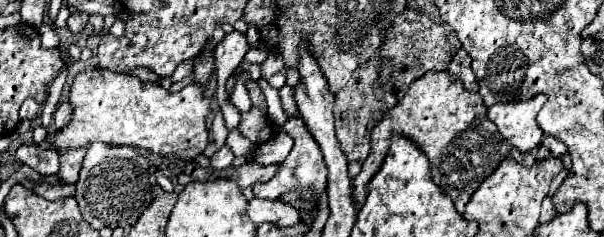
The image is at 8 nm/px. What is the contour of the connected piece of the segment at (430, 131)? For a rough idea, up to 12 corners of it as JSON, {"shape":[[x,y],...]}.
{"shape":[[426,72],[372,132],[358,206],[392,132],[428,156],[462,214],[510,154],[478,92]]}

